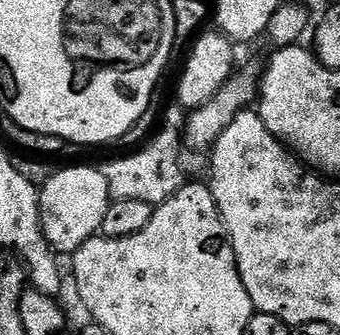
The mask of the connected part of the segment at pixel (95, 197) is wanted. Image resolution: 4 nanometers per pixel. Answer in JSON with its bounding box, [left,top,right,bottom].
[39,166,110,256]

